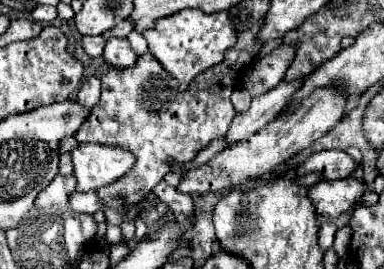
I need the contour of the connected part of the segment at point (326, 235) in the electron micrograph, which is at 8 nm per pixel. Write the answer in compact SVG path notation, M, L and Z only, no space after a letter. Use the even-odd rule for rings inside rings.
M323 224L323 226L319 228L317 242L319 242L319 248L321 248L321 250L327 250L327 248L333 244L335 230L337 230L337 226L335 226L335 224Z

